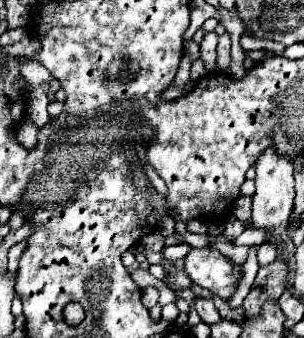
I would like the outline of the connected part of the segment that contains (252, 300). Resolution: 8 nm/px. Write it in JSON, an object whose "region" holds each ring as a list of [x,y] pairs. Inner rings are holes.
{"region":[[[277,258],[273,264],[259,268],[259,274],[251,286],[251,292],[245,298],[245,316],[261,314],[261,306],[267,300],[277,300],[287,288],[287,264]]]}

